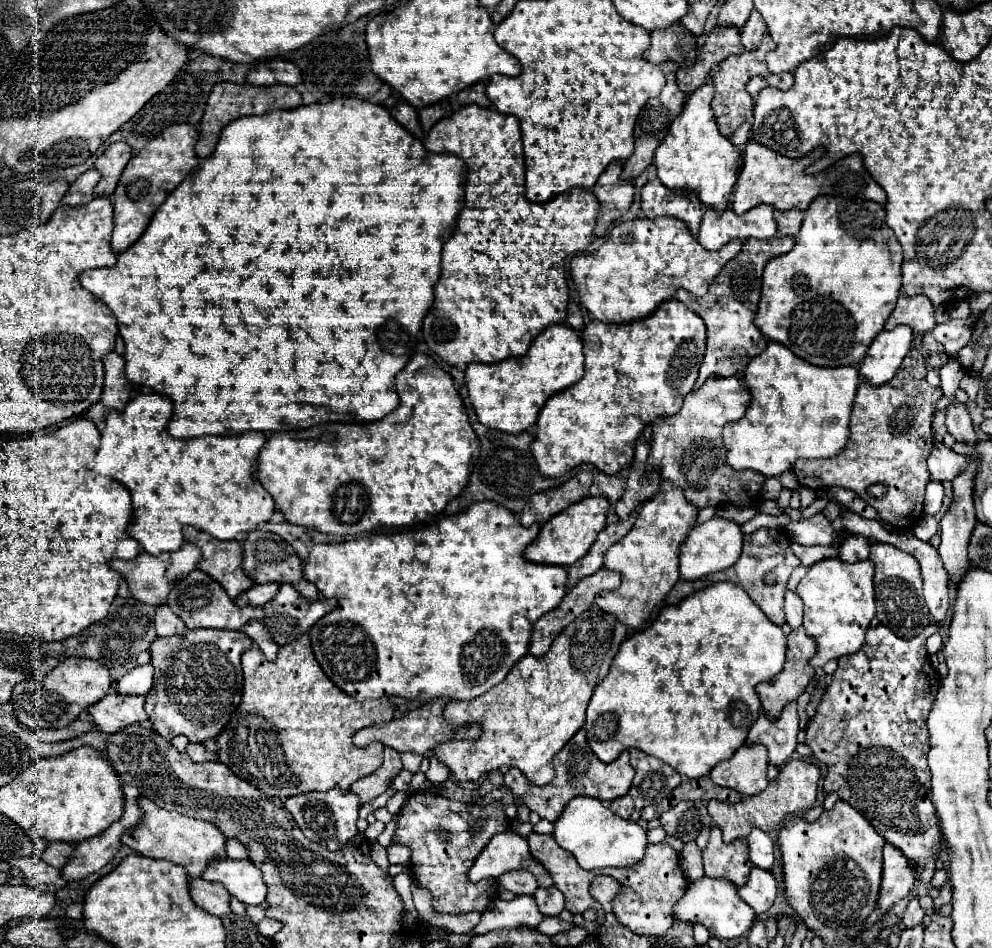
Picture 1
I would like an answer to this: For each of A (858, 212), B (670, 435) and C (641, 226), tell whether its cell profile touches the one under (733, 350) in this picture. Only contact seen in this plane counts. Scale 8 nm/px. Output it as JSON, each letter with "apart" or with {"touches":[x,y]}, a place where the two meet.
{"A":{"touches":[760,290]},"B":{"touches":[716,376]},"C":{"touches":[713,278]}}

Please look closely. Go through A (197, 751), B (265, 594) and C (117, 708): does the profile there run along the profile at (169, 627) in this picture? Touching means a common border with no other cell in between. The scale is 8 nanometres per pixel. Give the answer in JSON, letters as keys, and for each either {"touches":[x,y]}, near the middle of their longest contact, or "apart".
{"A":"apart","B":"apart","C":"apart"}

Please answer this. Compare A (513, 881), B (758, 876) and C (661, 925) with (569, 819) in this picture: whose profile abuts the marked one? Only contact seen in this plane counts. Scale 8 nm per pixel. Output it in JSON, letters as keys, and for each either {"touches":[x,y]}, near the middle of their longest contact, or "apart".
{"A":"apart","B":"apart","C":{"touches":[625,866]}}

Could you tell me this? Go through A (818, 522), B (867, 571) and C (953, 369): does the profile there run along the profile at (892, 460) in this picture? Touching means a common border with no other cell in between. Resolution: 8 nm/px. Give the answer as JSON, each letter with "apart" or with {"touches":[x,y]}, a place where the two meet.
{"A":"apart","B":"apart","C":{"touches":[938,399]}}

